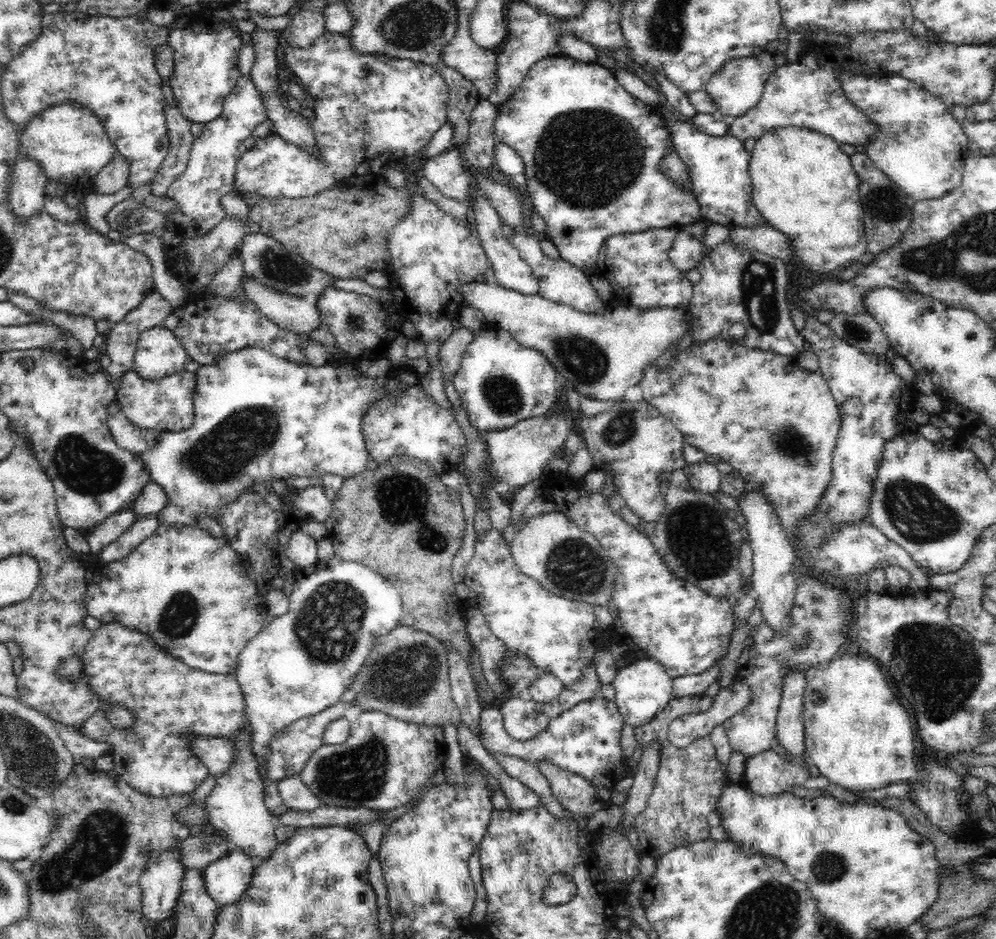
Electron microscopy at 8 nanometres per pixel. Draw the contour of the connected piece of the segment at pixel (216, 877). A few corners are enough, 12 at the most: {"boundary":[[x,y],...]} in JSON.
{"boundary":[[230,850],[203,870],[207,892],[232,905],[251,888],[255,862]]}

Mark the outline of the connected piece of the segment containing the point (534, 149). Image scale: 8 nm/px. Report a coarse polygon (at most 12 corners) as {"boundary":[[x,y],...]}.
{"boundary":[[565,55],[497,105],[495,141],[561,260],[689,225],[657,107]]}

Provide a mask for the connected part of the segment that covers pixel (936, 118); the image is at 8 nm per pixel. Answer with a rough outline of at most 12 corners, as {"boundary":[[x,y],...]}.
{"boundary":[[844,73],[864,154],[915,202],[959,188],[967,135],[923,86]]}

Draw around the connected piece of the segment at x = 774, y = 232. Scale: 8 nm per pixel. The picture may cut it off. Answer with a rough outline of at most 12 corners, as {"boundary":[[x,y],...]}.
{"boundary":[[768,224],[732,226],[726,241],[784,262],[792,241]]}

